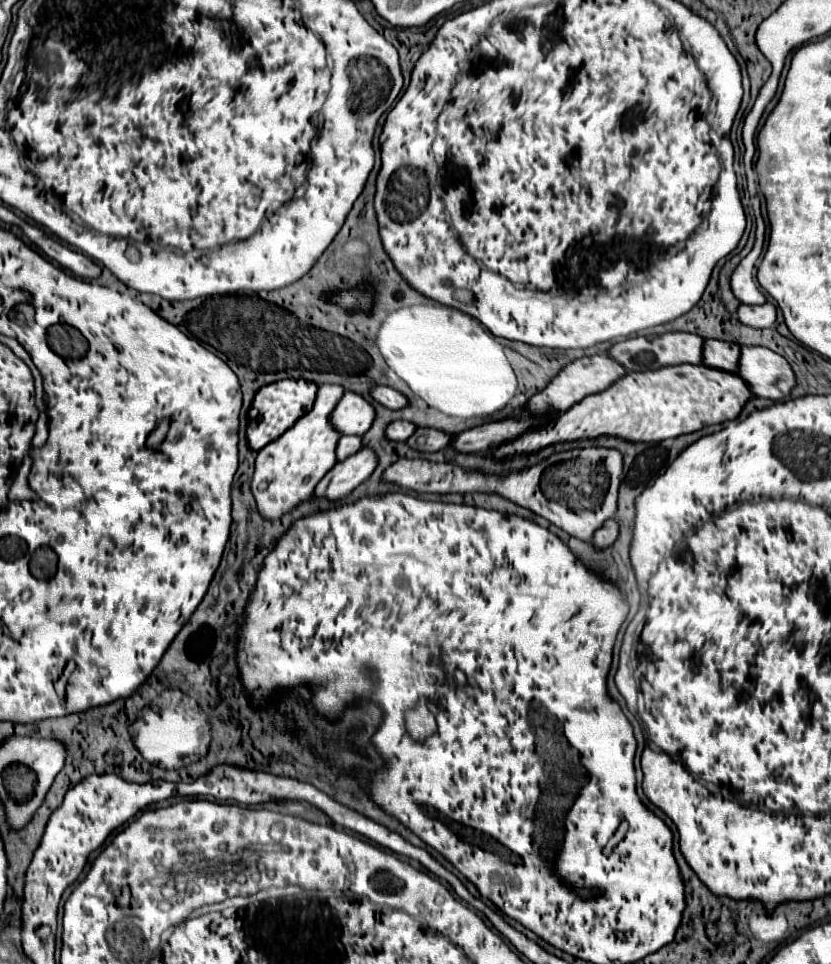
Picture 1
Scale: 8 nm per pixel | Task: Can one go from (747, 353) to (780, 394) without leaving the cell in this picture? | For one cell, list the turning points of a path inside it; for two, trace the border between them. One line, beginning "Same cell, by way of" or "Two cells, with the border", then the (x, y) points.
Same cell, by way of (769, 388)

